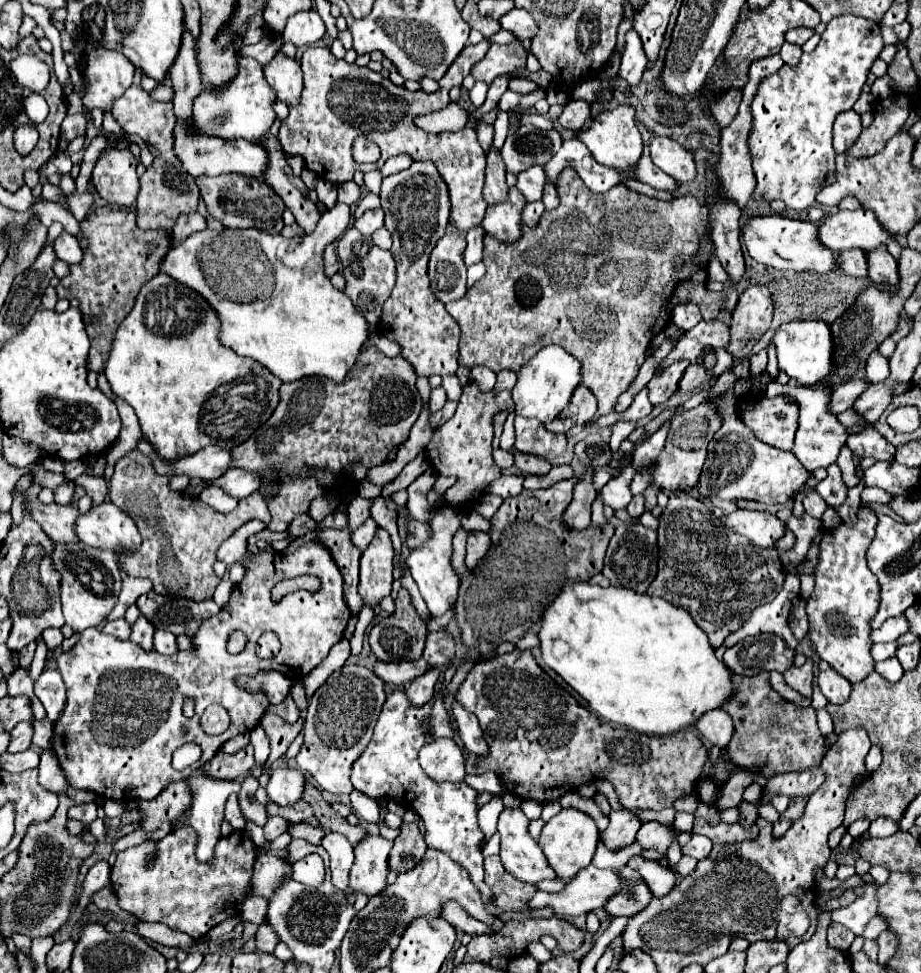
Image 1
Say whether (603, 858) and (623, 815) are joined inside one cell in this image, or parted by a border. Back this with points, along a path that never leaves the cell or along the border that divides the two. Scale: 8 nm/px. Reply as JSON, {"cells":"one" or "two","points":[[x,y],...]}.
{"cells":"two","points":[[600,842],[603,842],[603,845],[611,851],[624,849],[636,842]]}

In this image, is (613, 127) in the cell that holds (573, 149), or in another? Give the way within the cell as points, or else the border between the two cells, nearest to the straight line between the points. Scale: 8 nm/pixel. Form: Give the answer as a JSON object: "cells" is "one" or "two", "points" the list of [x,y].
{"cells":"two","points":[[578,138],[588,148],[593,149],[592,154],[595,161],[616,170],[621,176],[623,183]]}

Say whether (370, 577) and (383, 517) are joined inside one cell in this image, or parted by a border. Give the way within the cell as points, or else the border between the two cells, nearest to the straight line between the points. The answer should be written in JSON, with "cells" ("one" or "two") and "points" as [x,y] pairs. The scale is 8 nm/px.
{"cells":"two","points":[[378,527],[385,529],[390,534],[392,545],[394,548],[394,559]]}

